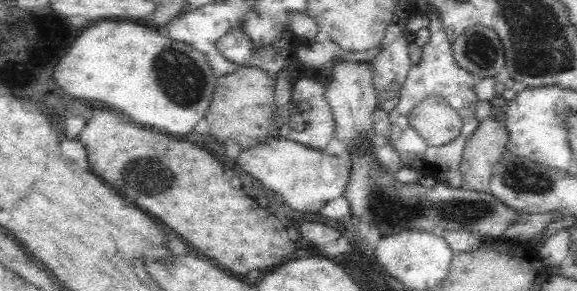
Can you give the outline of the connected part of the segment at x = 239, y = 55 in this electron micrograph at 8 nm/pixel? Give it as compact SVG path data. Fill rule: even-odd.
M233 28L229 30L229 34L225 34L219 44L217 44L217 50L223 54L223 60L229 62L229 64L237 64L237 66L245 66L245 68L261 68L269 74L269 78L273 78L277 82L279 78L279 72L283 66L289 66L291 70L289 72L289 78L291 82L295 84L299 78L311 78L311 80L319 80L325 88L331 86L333 82L333 66L337 62L341 62L341 58L331 58L329 62L325 62L321 68L311 68L311 66L303 66L301 62L297 62L297 48L299 46L305 46L307 40L301 40L299 36L295 36L293 32L285 30L285 34L281 34L281 38L275 42L275 44L269 44L269 46L253 46L251 38L243 32L243 28Z

